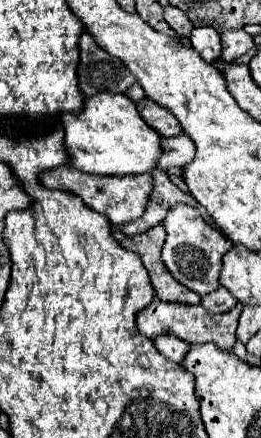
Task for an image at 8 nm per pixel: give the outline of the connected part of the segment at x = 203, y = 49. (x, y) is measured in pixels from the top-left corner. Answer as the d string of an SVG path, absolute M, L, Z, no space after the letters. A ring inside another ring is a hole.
M211 26L193 28L193 32L191 32L191 44L201 54L201 58L205 62L213 62L221 54L219 32L215 28L211 28Z

